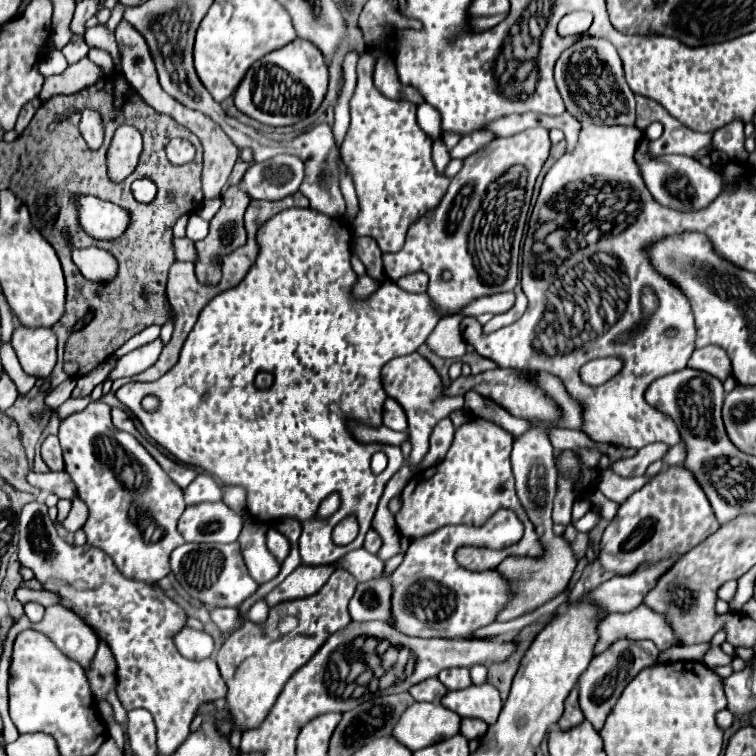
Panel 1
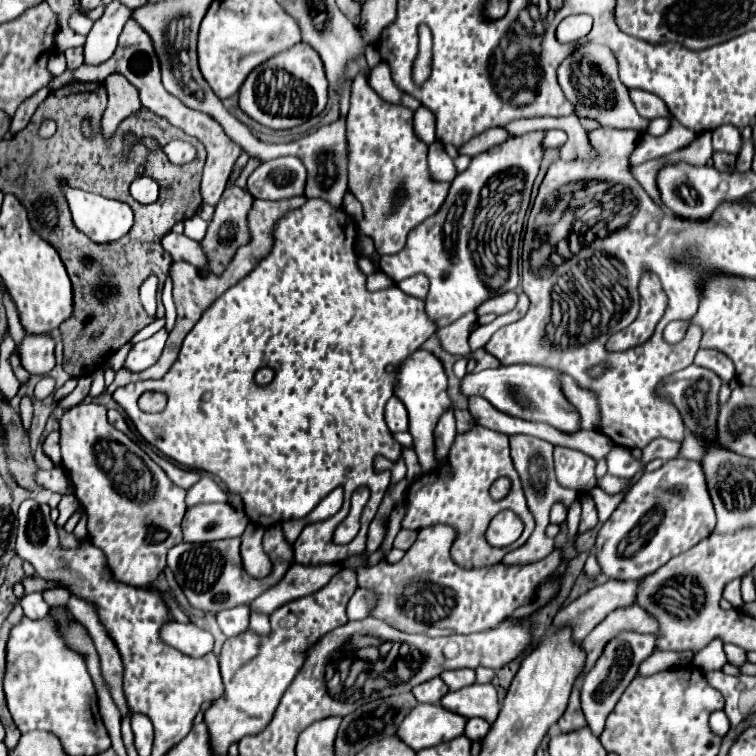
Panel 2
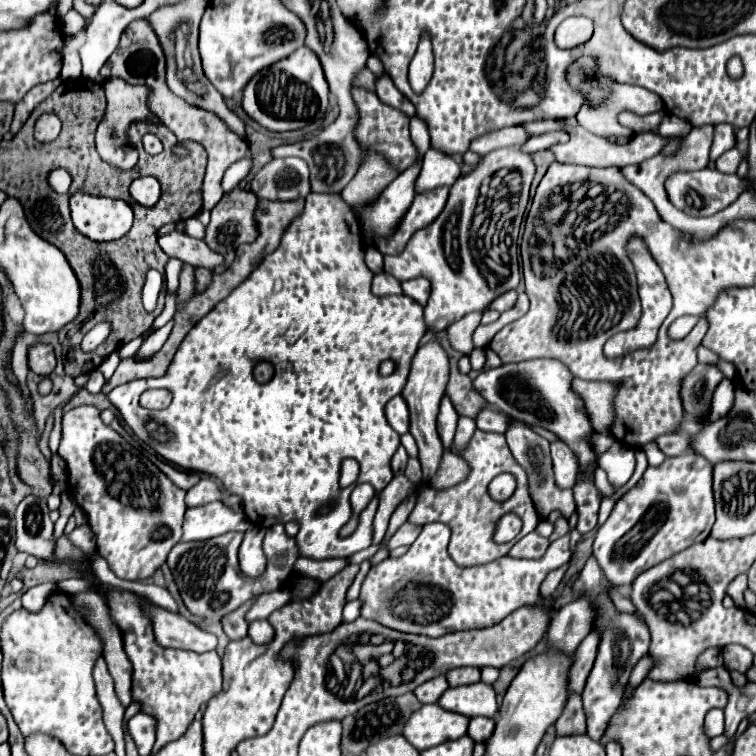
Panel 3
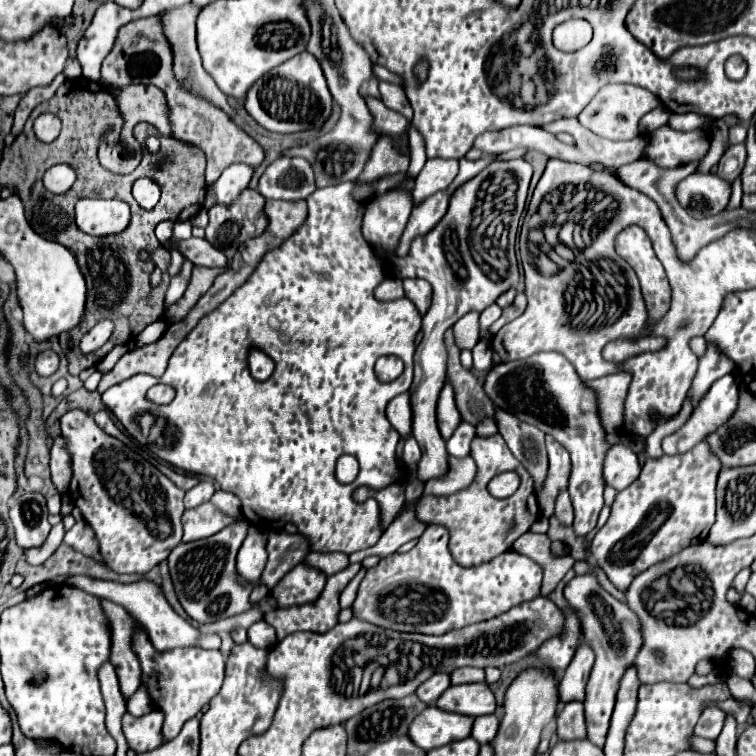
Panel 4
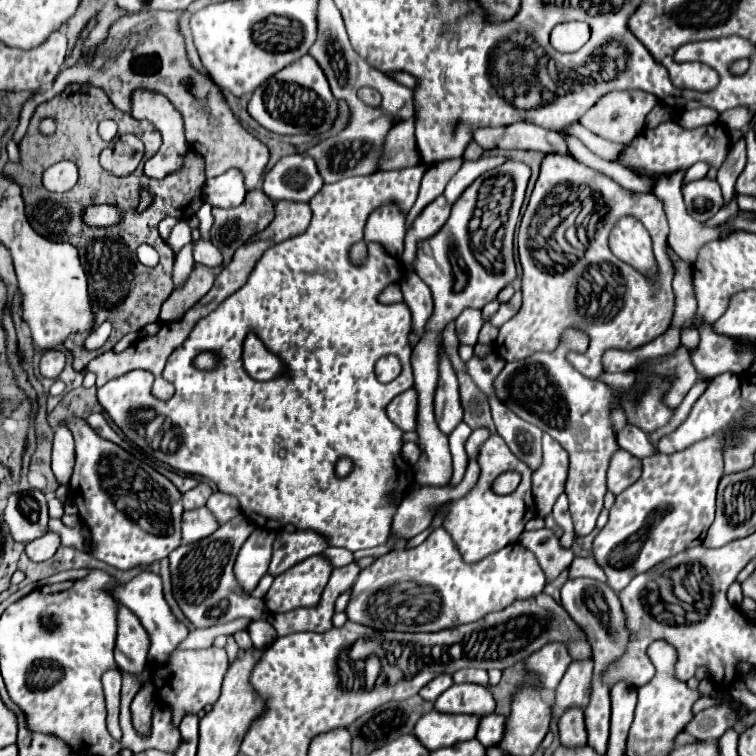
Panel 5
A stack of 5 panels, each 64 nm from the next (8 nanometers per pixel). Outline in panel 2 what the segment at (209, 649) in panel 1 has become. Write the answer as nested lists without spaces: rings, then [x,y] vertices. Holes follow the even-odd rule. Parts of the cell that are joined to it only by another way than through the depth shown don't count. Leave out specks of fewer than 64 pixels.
[[[170,620],[166,622],[162,628],[160,628],[160,638],[184,652],[184,654],[190,654],[190,656],[204,656],[208,652],[212,652],[212,646],[214,646],[214,636],[194,624],[182,624],[182,622],[176,622],[176,620]]]

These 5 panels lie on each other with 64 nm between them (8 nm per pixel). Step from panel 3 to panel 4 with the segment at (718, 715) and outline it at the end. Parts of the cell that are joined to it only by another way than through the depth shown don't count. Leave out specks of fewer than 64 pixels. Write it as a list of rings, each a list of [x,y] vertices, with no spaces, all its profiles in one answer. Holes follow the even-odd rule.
[[[706,708],[700,714],[700,720],[698,720],[696,728],[694,728],[694,734],[702,736],[702,738],[716,740],[718,734],[722,732],[724,720],[726,720],[726,712],[722,712],[720,708]]]

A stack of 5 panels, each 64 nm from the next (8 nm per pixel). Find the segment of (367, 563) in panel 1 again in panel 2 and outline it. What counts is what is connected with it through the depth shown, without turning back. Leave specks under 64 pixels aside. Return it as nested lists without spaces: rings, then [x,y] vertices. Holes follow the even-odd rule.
[[[436,524],[420,530],[418,540],[406,550],[404,558],[396,564],[388,564],[386,560],[378,562],[376,566],[362,568],[364,558],[362,556],[350,556],[342,562],[342,566],[358,566],[358,586],[368,588],[376,592],[376,604],[370,612],[372,618],[384,620],[388,626],[400,630],[400,632],[410,632],[410,634],[426,634],[426,636],[450,636],[450,634],[472,634],[472,632],[482,632],[496,628],[502,620],[506,620],[516,608],[530,604],[536,594],[536,584],[544,580],[544,576],[552,574],[552,568],[564,560],[562,548],[552,550],[552,556],[548,560],[540,560],[540,564],[518,564],[518,566],[504,566],[494,564],[494,566],[484,566],[484,568],[460,568],[452,558],[450,558],[450,546],[454,542],[454,528],[446,524]]]

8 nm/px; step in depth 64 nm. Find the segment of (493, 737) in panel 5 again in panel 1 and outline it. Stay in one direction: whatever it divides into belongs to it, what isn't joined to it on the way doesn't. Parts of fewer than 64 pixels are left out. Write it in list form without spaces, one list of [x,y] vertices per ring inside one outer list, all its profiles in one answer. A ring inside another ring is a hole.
[[[464,718],[462,726],[460,726],[460,734],[466,736],[468,740],[474,740],[474,738],[482,738],[484,732],[486,732],[486,728],[488,728],[488,724],[484,724],[482,720]]]

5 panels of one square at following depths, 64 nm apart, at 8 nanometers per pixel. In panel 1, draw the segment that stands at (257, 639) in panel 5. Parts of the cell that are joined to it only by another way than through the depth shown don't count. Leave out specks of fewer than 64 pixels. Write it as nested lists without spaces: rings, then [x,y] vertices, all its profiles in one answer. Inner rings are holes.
[[[258,600],[250,610],[248,610],[248,620],[254,624],[264,624],[264,618],[268,618],[268,606]]]

